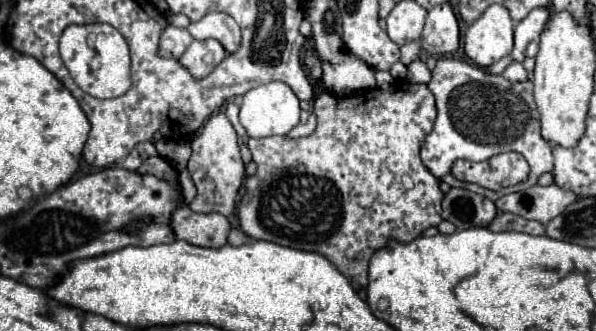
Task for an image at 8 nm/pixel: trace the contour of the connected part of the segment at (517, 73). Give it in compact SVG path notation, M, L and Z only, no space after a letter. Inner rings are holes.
M511 62L505 70L503 70L503 74L501 74L503 78L507 78L507 80L511 80L511 82L521 82L521 80L527 80L527 72L525 72L525 68L521 66L521 62Z

